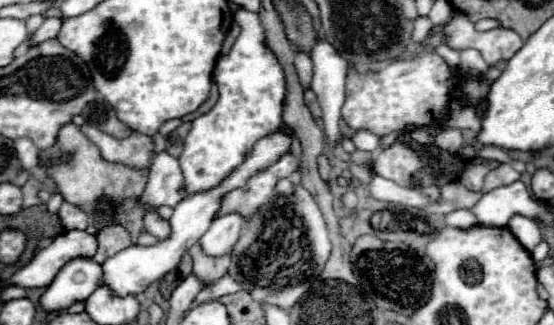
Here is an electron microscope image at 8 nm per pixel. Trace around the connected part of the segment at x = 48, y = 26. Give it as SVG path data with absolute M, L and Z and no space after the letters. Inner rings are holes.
M45 18L45 22L41 24L41 28L37 28L37 32L31 34L29 42L31 44L41 44L41 42L45 42L49 38L55 38L57 32L59 32L59 28L61 28L61 18Z

